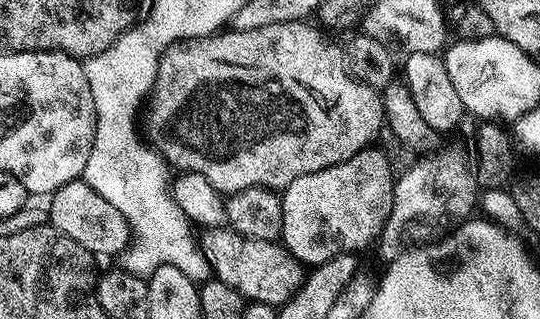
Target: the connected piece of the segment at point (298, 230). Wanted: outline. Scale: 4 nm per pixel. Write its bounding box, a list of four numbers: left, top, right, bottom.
[280,147,396,267]

